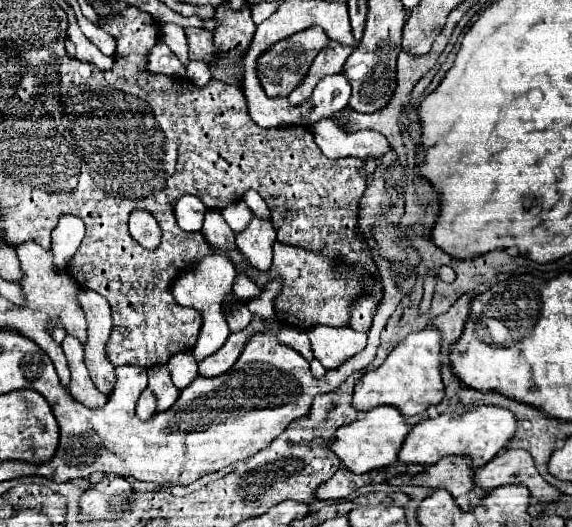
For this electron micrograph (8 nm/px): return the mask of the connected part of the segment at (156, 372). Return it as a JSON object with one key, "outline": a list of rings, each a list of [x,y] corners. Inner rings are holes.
{"outline":[[[153,365],[147,369],[148,372],[148,388],[155,393],[157,397],[157,413],[161,413],[163,409],[169,409],[177,397],[180,390],[173,385],[171,375],[167,371],[165,365]]]}

